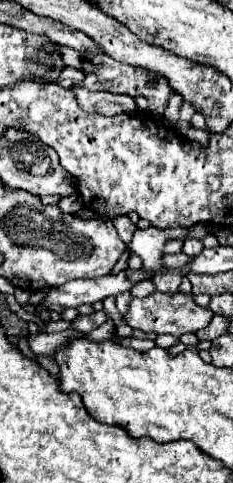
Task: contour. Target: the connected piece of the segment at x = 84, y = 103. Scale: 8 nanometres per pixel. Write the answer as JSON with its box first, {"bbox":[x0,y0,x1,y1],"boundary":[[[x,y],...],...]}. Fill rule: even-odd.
{"bbox":[71,86,135,116],"boundary":[[[83,86],[71,88],[75,94],[77,104],[85,114],[101,114],[101,116],[115,116],[123,112],[133,112],[135,102],[131,96],[125,94],[111,94],[111,92],[89,92]]]}

